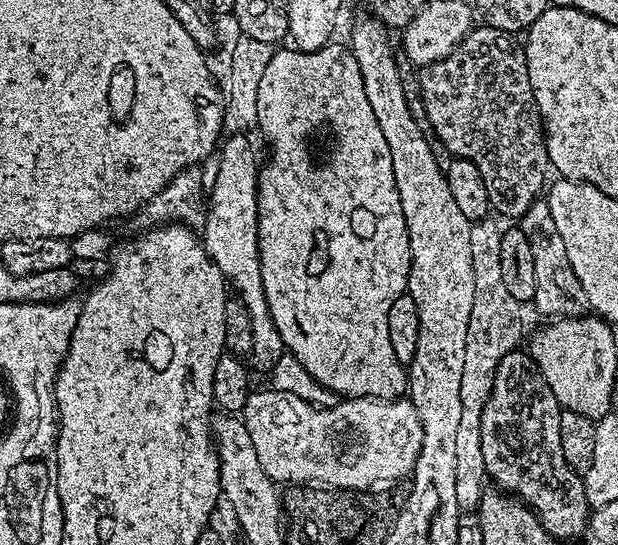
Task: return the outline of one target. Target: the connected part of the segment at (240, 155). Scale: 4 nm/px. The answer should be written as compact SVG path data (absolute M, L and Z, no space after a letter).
M231 133L221 145L218 152L219 170L213 188L208 192L204 227L200 237L208 257L218 266L219 270L234 286L238 299L244 304L250 321L252 322L252 350L248 360L256 371L271 373L276 362L285 354L286 349L282 342L282 336L278 334L278 328L274 325L273 316L270 314L269 303L266 302L266 294L262 287L262 274L260 264L260 251L257 248L257 182L259 180L260 158L250 142L251 137L247 133Z

